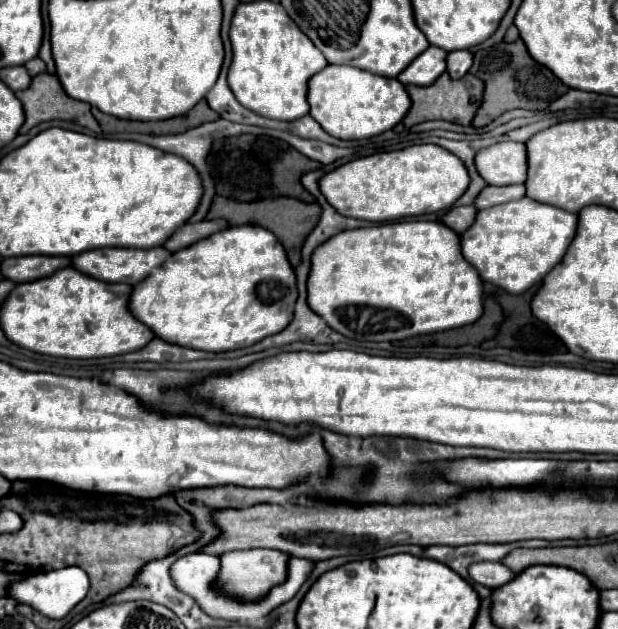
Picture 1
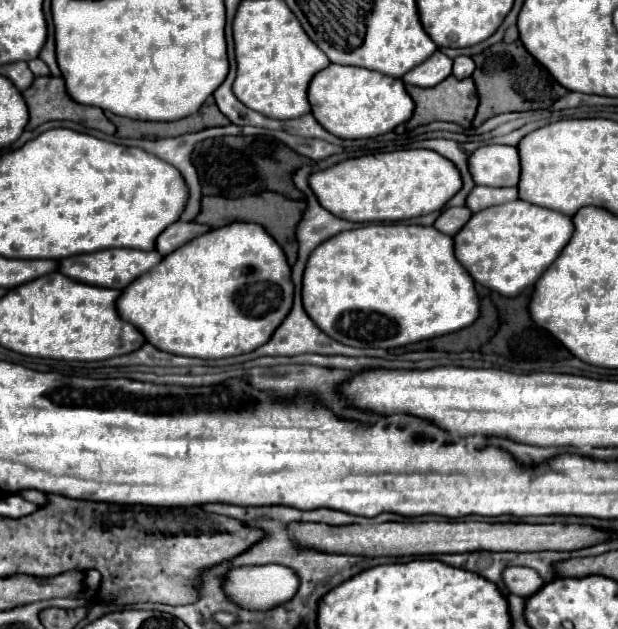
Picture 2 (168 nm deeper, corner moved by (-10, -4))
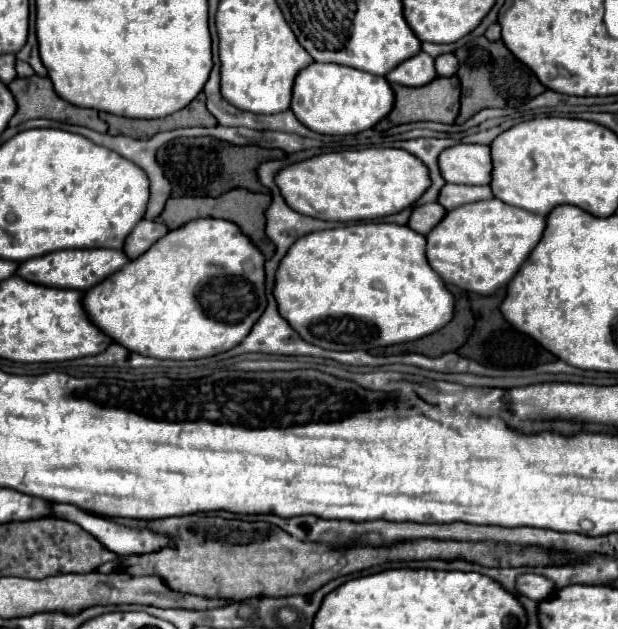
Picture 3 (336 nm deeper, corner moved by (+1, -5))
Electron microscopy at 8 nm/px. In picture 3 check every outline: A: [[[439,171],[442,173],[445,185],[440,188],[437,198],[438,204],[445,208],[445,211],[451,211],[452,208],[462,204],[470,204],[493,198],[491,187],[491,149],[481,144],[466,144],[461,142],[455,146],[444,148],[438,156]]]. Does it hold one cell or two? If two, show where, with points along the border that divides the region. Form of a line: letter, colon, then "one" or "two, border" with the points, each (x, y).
A: two, border (446, 183), (467, 184), (487, 185)

